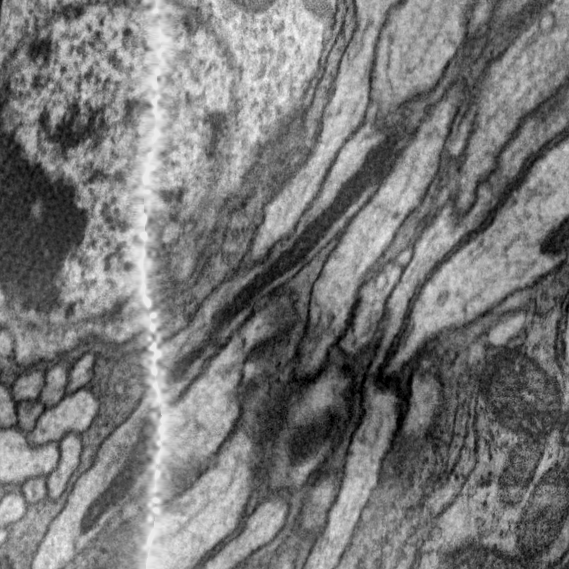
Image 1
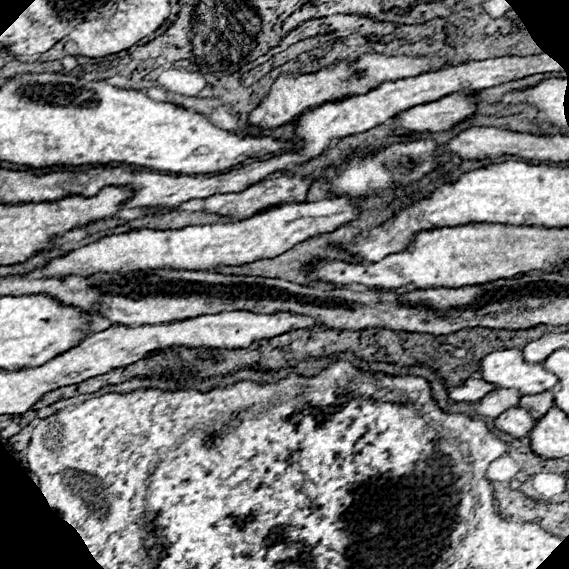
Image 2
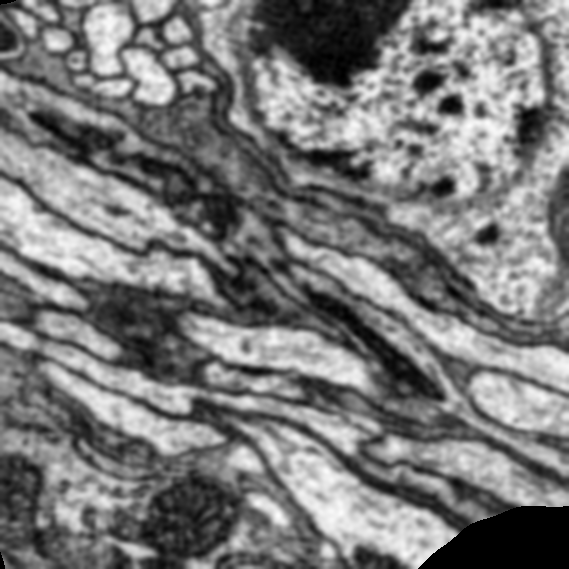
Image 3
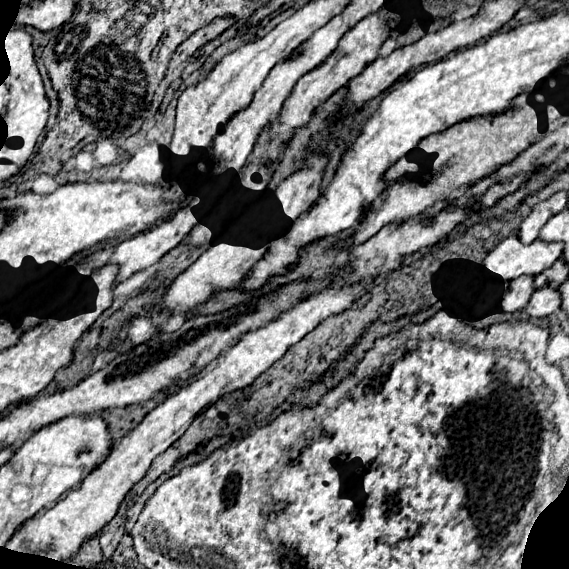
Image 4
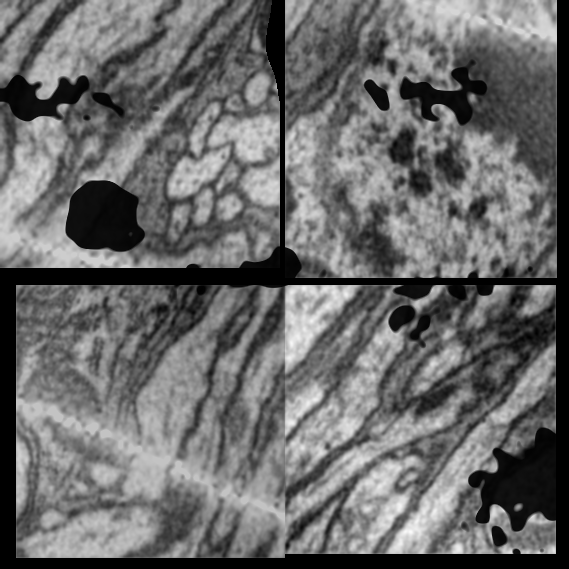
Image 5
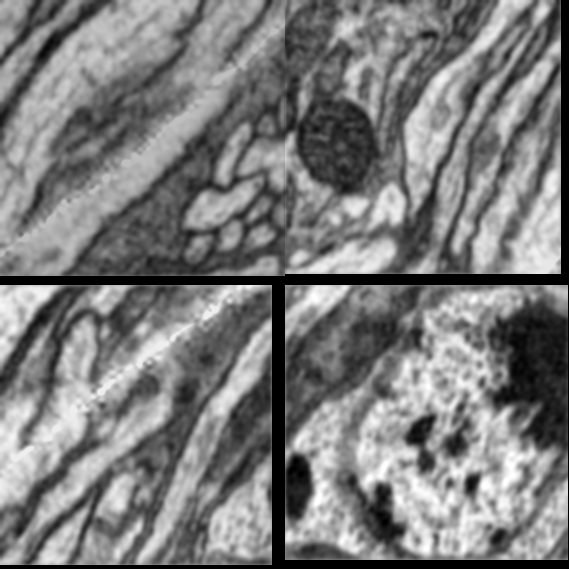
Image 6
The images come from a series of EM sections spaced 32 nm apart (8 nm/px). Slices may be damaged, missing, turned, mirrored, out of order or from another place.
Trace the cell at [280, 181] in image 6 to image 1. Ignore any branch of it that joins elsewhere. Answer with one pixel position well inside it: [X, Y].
[9, 460]

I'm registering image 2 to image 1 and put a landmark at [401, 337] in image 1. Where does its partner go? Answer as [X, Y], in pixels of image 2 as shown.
[257, 156]

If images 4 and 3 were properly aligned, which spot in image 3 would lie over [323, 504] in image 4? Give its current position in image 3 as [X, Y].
[462, 138]

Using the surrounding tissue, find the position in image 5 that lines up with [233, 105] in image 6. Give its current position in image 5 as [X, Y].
[201, 92]

